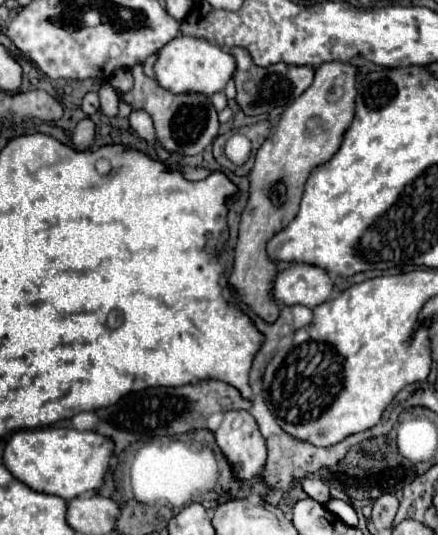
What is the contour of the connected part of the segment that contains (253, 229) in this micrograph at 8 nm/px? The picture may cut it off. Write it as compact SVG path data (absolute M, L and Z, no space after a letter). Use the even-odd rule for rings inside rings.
M325 62L315 70L313 84L281 114L275 134L263 142L257 152L255 166L249 174L251 196L239 224L239 240L235 246L235 266L231 284L243 296L263 320L275 322L279 316L279 304L271 298L271 282L275 282L277 262L267 254L267 242L287 226L299 212L299 198L303 198L303 186L315 166L323 166L335 154L347 126L353 120L355 102L355 74L357 68L343 62ZM273 182L285 182L283 204L275 202L271 194Z

